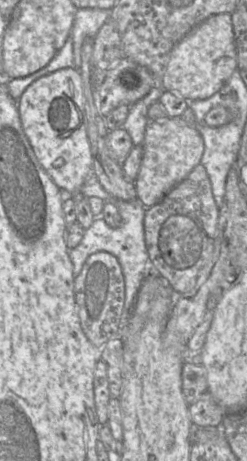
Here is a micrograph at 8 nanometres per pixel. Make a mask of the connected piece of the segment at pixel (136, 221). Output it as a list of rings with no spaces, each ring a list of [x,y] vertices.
[[[93,173],[86,179],[80,190],[80,194],[86,198],[98,197],[104,202],[114,204],[122,218],[122,224],[118,228],[111,228],[106,224],[103,218],[94,219],[92,225],[85,230],[81,242],[75,248],[69,250],[69,257],[73,264],[74,278],[80,274],[84,263],[92,254],[104,251],[114,255],[121,266],[125,282],[125,303],[123,308],[124,322],[132,313],[135,298],[143,280],[151,271],[154,271],[152,269],[152,262],[146,248],[144,236],[144,218],[147,208],[143,206],[139,199],[123,201],[112,197],[103,189]]]

